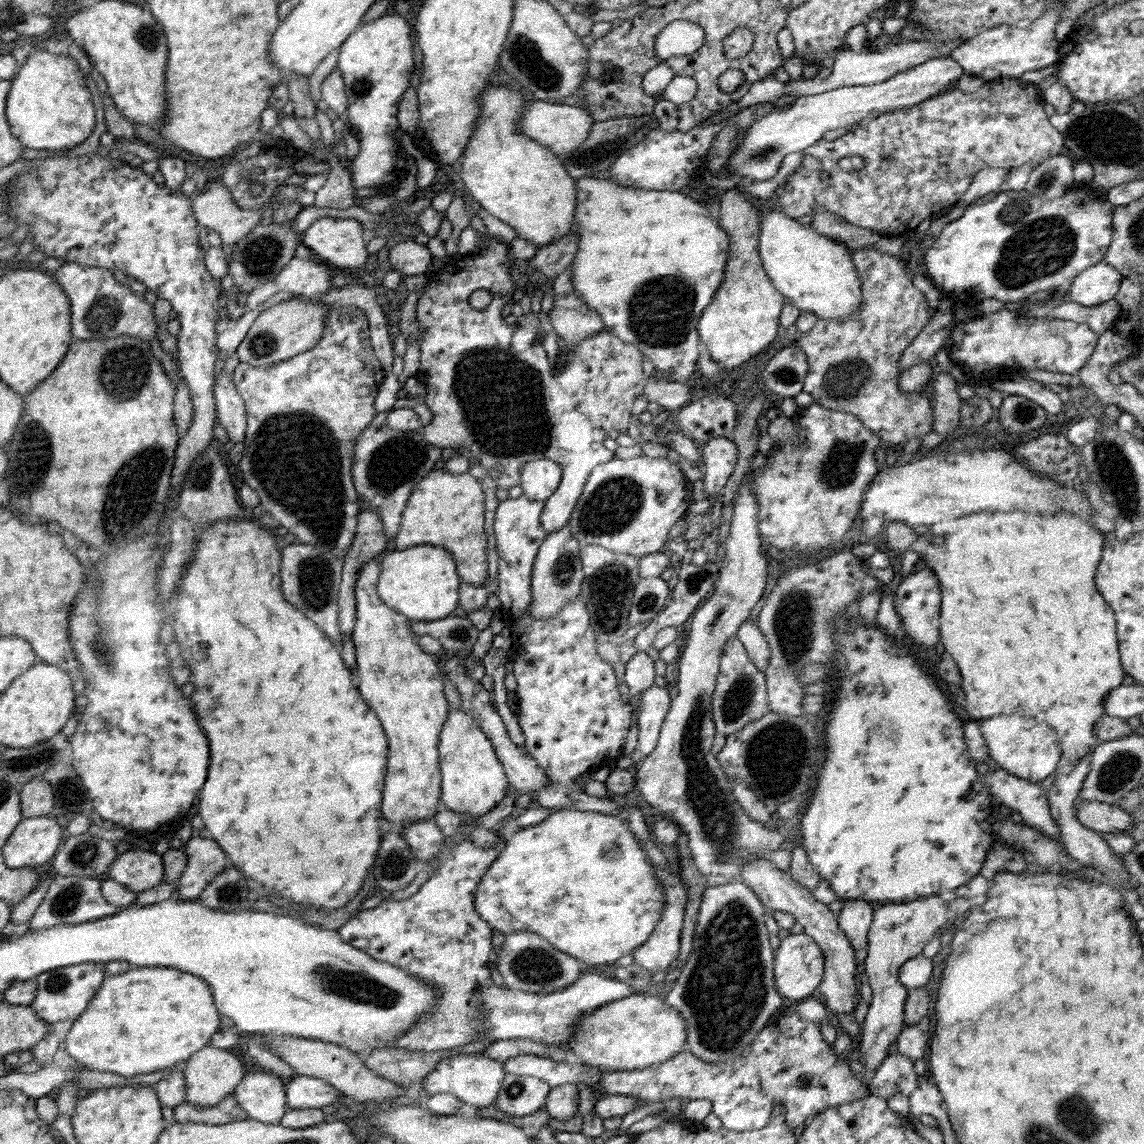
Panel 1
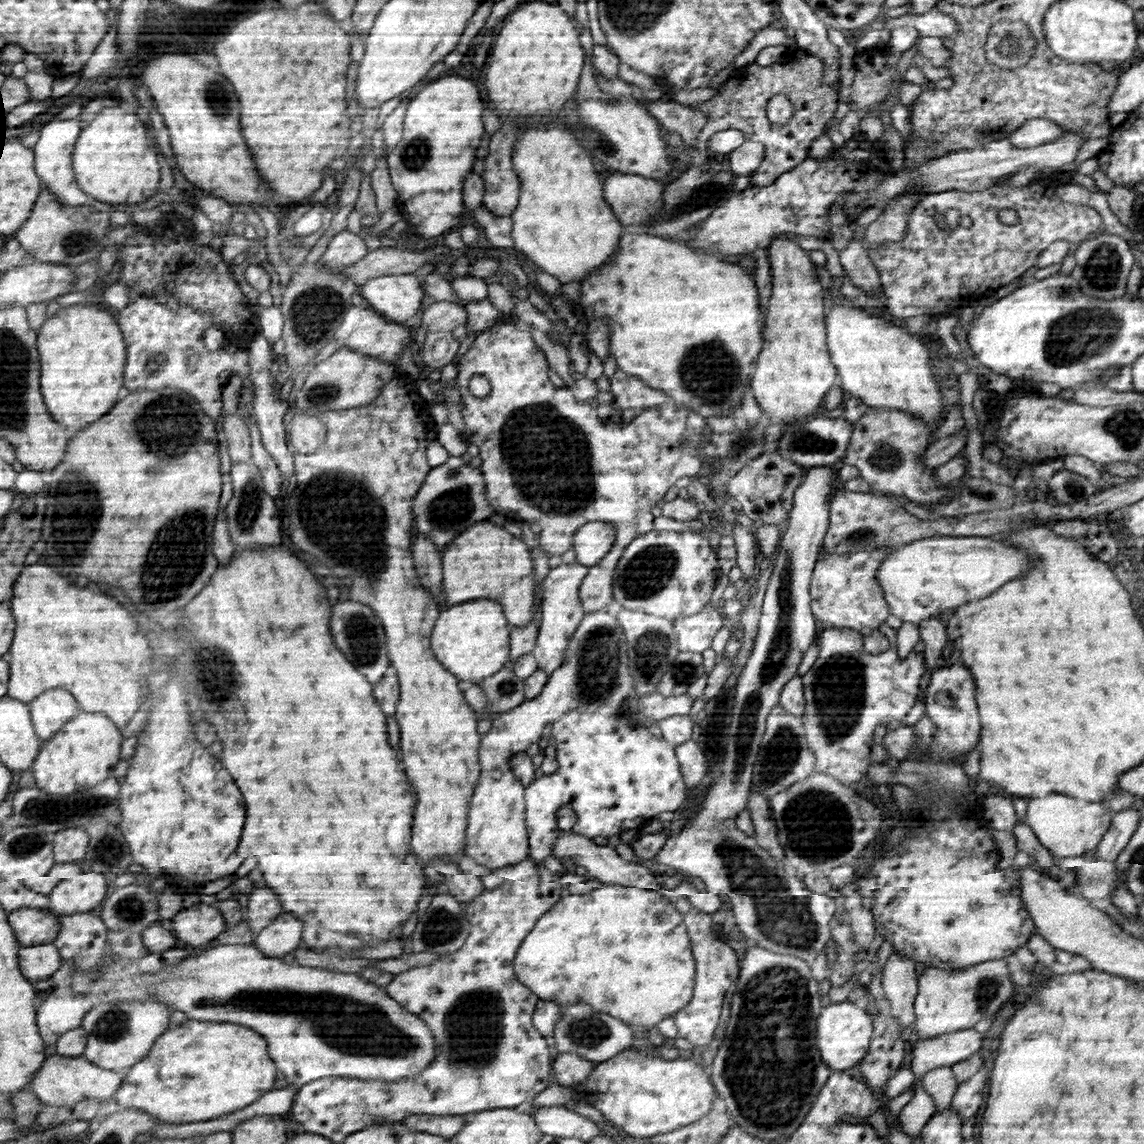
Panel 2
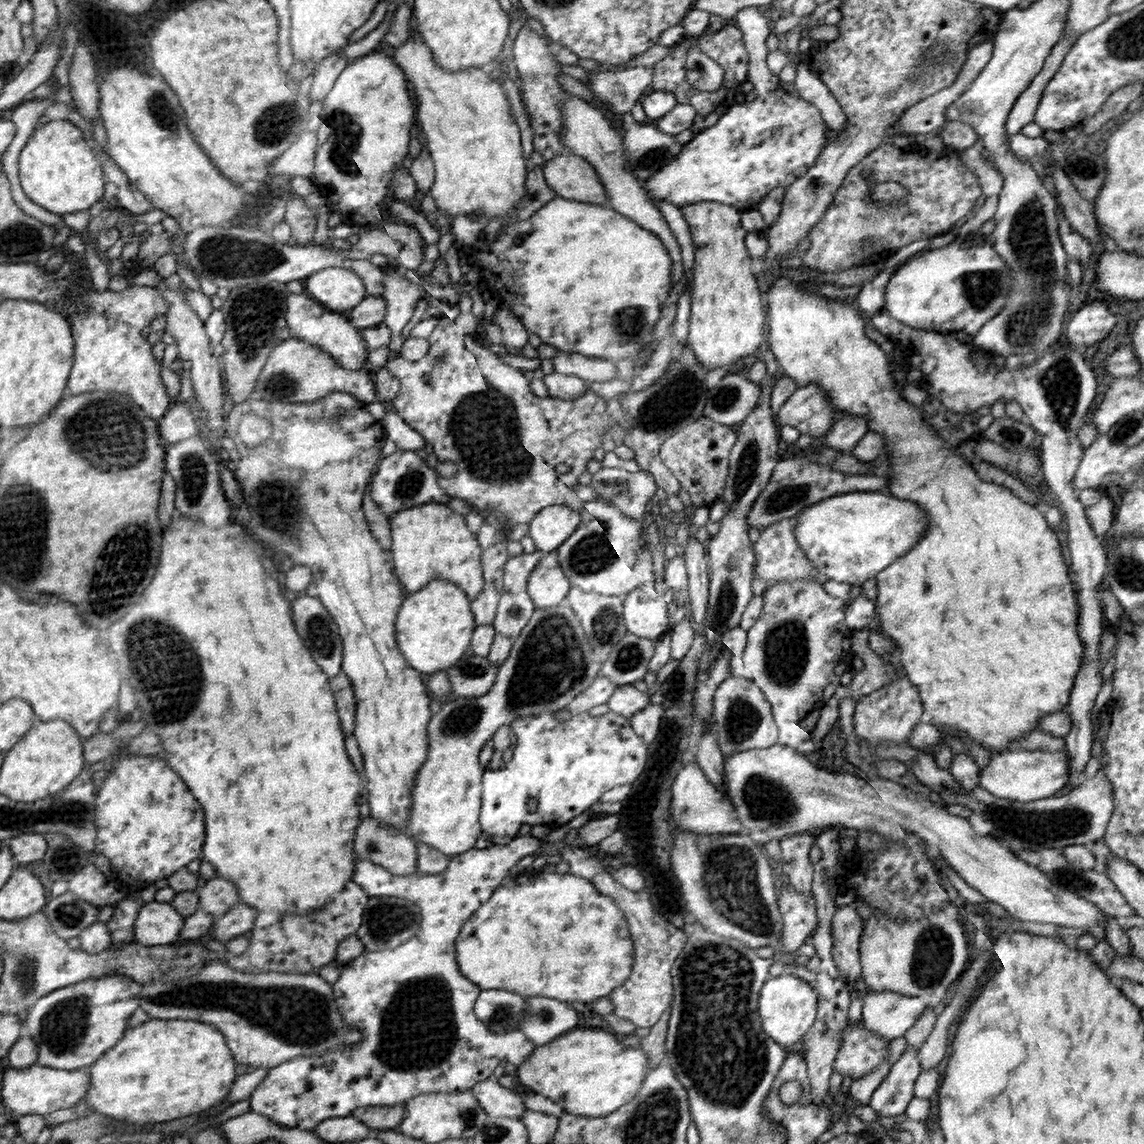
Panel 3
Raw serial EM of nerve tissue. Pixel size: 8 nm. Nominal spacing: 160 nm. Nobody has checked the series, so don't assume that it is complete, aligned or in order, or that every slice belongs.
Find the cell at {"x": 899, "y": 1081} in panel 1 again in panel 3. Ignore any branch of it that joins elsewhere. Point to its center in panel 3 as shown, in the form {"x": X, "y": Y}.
{"x": 891, "y": 1099}

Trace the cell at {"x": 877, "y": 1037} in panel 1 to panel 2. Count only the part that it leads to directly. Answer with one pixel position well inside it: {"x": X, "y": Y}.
{"x": 949, "y": 1001}

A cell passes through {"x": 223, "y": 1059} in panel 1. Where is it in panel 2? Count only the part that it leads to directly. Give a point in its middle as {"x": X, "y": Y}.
{"x": 257, "y": 1141}

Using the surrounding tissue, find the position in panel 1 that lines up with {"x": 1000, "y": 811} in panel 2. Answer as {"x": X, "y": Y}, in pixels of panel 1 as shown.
{"x": 965, "y": 733}

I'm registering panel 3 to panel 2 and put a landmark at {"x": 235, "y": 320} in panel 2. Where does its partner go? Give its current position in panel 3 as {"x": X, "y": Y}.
{"x": 175, "y": 317}

